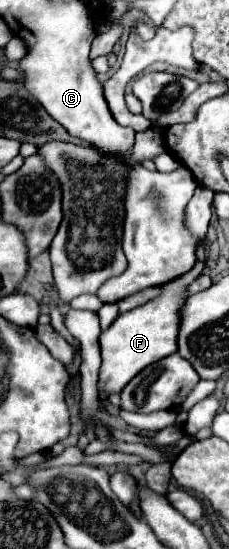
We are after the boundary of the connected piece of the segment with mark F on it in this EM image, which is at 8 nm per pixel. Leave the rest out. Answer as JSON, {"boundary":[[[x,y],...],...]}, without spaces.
{"boundary":[[[205,246],[197,250],[198,260],[196,266],[170,282],[162,286],[160,296],[146,302],[144,306],[138,306],[130,312],[120,314],[108,330],[100,334],[100,350],[102,350],[102,366],[100,366],[100,380],[98,388],[104,392],[120,392],[140,370],[146,366],[174,354],[178,350],[178,328],[180,328],[180,316],[182,306],[188,298],[188,286],[202,274],[205,267]]]}

